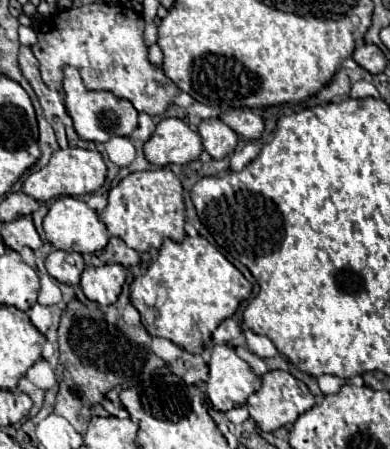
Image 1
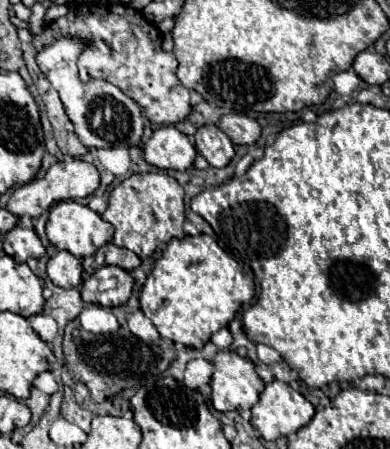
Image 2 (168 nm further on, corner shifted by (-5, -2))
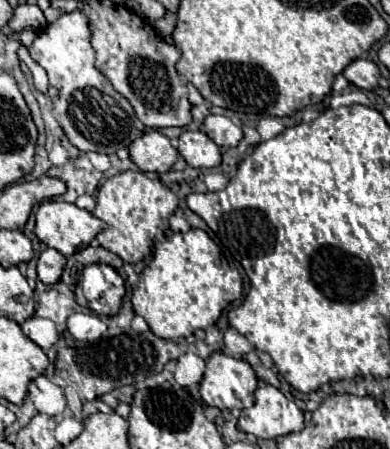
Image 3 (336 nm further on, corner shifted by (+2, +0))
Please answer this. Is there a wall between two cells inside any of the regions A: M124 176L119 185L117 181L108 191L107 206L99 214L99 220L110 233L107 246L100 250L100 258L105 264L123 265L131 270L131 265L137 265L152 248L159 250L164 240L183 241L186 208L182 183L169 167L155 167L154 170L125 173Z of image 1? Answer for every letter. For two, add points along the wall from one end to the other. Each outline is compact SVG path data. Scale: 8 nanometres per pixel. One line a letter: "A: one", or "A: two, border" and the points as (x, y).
A: two, border (110, 236), (117, 236), (142, 255)

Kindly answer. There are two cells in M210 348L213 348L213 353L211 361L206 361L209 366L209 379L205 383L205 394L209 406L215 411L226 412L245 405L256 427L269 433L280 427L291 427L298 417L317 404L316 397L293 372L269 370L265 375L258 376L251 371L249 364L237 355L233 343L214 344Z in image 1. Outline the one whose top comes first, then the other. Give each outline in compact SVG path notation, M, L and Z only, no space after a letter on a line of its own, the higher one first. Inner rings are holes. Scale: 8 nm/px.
M233 343L214 344L210 348L213 348L213 353L211 353L211 361L206 361L209 366L209 379L205 383L205 394L209 406L215 411L226 412L234 407L246 405L247 398L261 389L262 376L255 375L251 371L249 364L237 355Z
M269 370L262 376L261 389L247 398L245 406L256 427L269 433L280 427L291 427L298 417L317 404L316 397L309 391L307 385L299 381L293 372Z

